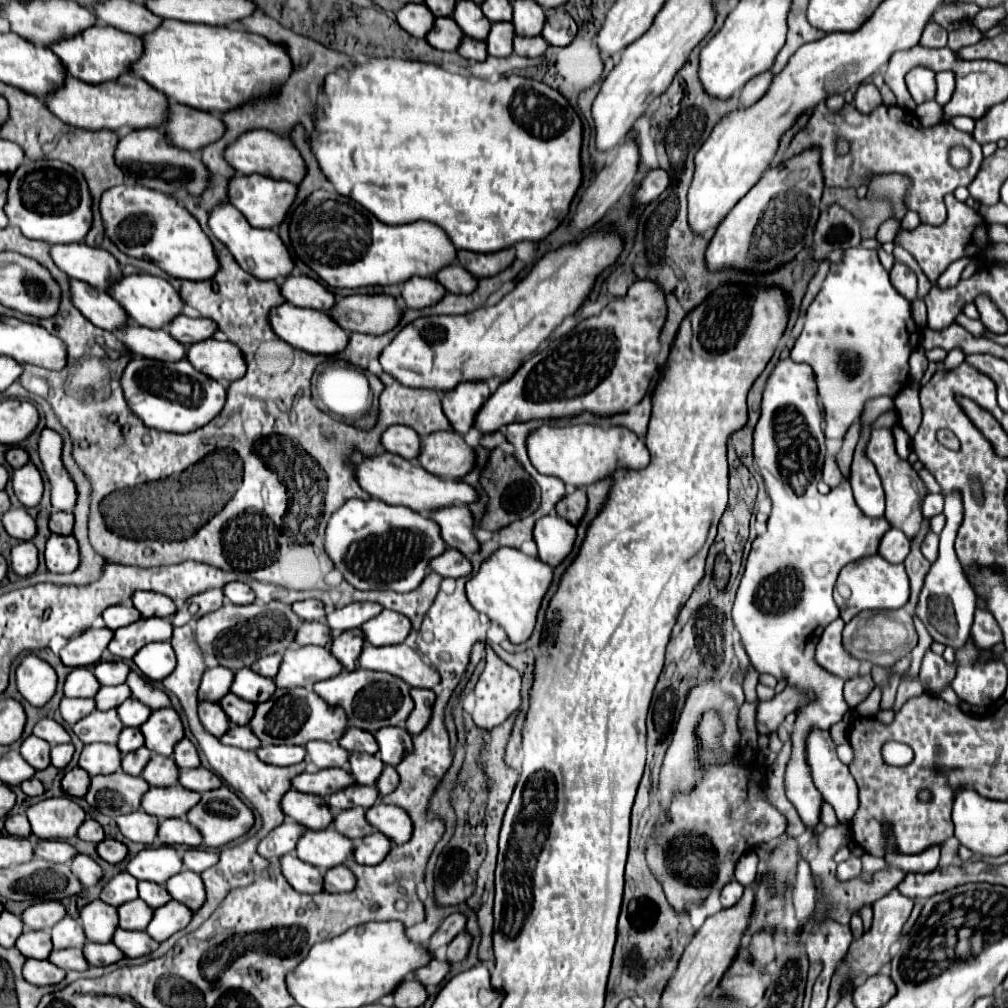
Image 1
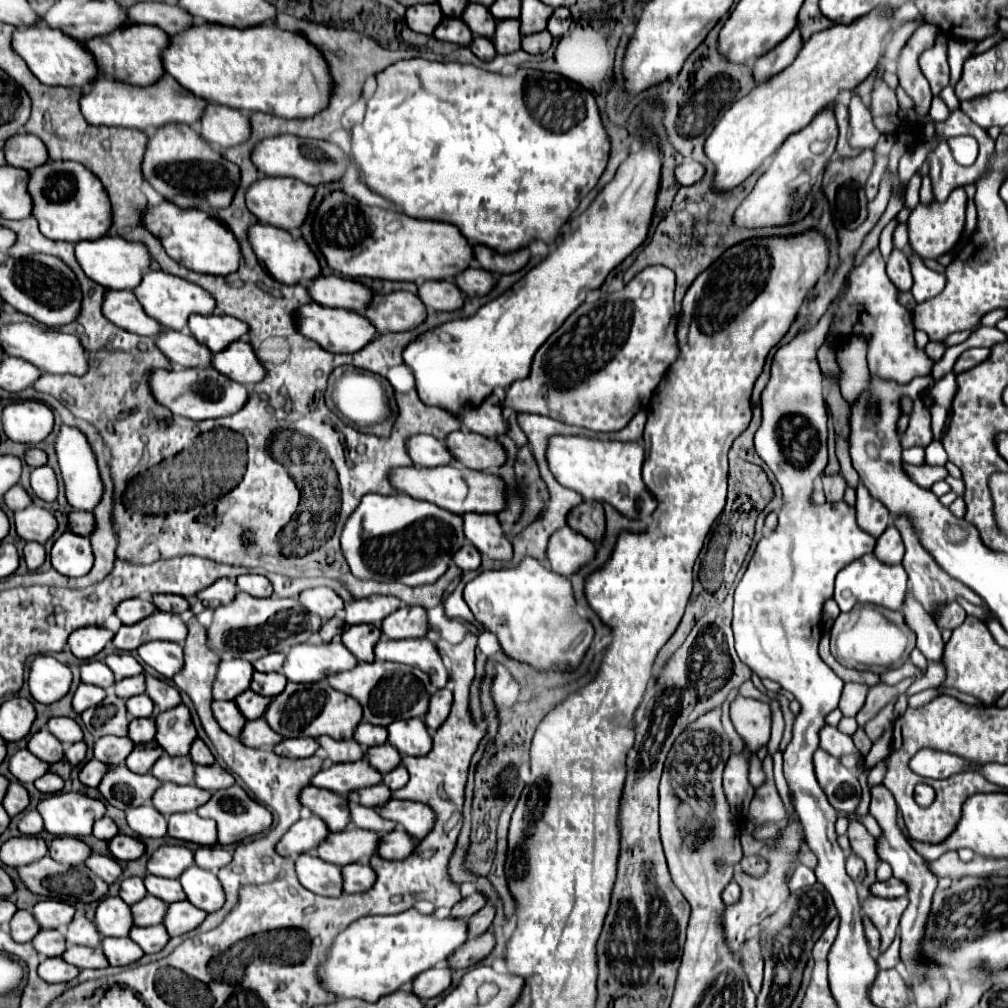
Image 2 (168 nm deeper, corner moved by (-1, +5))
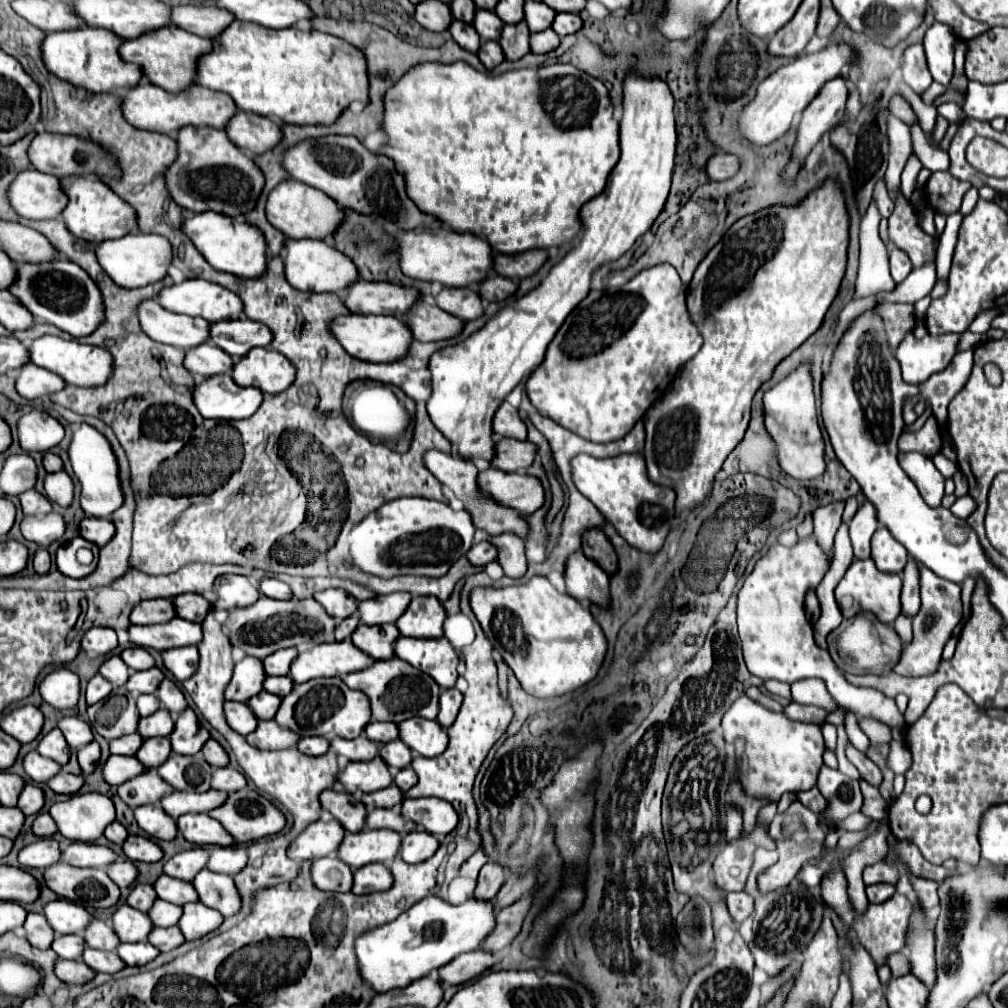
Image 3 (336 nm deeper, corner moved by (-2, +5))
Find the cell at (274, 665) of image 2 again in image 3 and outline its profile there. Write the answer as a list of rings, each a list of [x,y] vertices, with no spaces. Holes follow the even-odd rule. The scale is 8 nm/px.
[[[284,649],[284,651],[276,651],[272,655],[268,655],[264,659],[264,669],[268,675],[288,675],[290,671],[290,663],[294,661],[294,657],[298,655],[298,649]]]

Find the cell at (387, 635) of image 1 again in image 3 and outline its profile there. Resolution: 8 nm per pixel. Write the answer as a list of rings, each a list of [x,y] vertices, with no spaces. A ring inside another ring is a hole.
[[[434,595],[412,597],[404,615],[396,621],[400,635],[406,637],[442,637],[442,623],[446,619],[446,611],[442,603]]]

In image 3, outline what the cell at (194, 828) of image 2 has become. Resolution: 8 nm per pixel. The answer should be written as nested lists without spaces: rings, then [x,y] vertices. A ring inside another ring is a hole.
[[[206,813],[182,815],[178,819],[178,829],[184,835],[184,839],[194,845],[234,845],[236,843],[232,835],[228,835],[228,831],[224,831],[224,827],[220,827],[220,823]]]

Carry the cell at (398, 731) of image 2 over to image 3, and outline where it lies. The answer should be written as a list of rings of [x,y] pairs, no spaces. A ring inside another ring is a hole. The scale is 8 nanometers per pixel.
[[[406,719],[400,723],[400,739],[424,757],[436,757],[448,747],[448,735],[440,723],[430,719]]]

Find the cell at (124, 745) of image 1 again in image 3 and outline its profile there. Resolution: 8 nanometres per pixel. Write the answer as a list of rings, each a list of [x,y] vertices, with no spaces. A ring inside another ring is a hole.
[[[160,707],[160,711],[156,711],[154,715],[148,715],[144,719],[140,719],[138,723],[138,733],[144,739],[150,737],[166,737],[172,733],[174,727],[174,719],[170,717],[168,711],[164,711],[164,707]]]

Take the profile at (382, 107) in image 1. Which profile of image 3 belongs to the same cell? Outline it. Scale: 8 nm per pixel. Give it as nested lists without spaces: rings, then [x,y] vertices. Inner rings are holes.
[[[424,63],[416,67],[414,71],[408,71],[394,87],[386,91],[384,97],[384,131],[390,135],[388,145],[384,145],[378,153],[394,159],[396,169],[404,173],[408,195],[412,195],[412,201],[430,215],[436,215],[444,225],[458,233],[472,233],[476,237],[486,239],[492,249],[498,253],[520,253],[528,249],[548,249],[548,247],[560,247],[562,243],[572,241],[580,233],[580,207],[588,203],[588,199],[600,195],[606,187],[606,179],[612,171],[612,167],[618,163],[620,157],[620,145],[618,145],[618,121],[612,115],[612,101],[608,95],[608,89],[604,83],[574,65],[550,65],[550,67],[538,67],[538,69],[516,69],[506,71],[502,75],[490,75],[480,73],[468,63]]]

